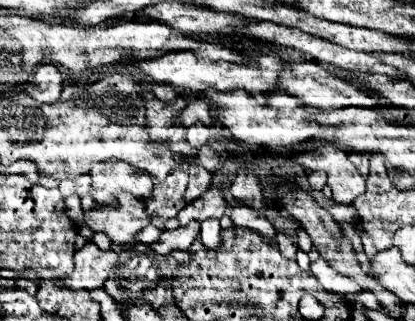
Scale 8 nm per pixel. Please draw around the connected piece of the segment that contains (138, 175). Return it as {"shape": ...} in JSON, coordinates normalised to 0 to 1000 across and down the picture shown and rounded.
{"shape":[[[263,502],[263,508],[234,508],[219,533],[219,558],[224,558],[224,595],[219,614],[239,632],[239,639],[272,639],[272,601],[282,595],[306,595],[325,614],[349,614],[354,601],[364,601],[364,539],[330,526],[316,508],[301,502]]]}

